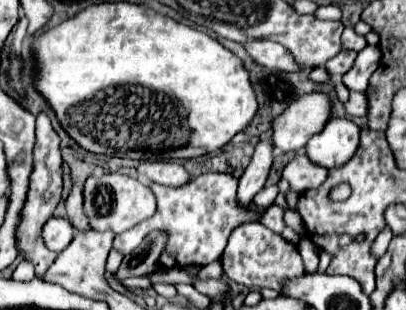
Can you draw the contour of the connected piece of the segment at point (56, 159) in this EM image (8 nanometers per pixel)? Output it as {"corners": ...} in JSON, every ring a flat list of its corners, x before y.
{"corners":[[45,113,37,115,37,143,33,149,33,171,31,171,31,183,27,191,27,203,23,205,23,215,19,221,19,251,23,253,23,259,31,261,35,267,35,277,43,279,43,271,51,267,51,263,57,259,57,253,47,251,41,231,43,223,53,217,55,207,61,201,63,193,63,157,61,157,61,137,51,125,51,119]]}

